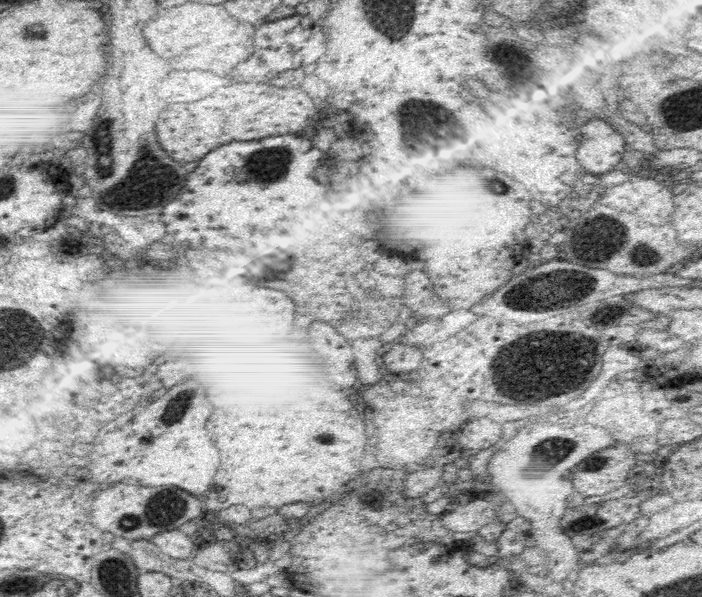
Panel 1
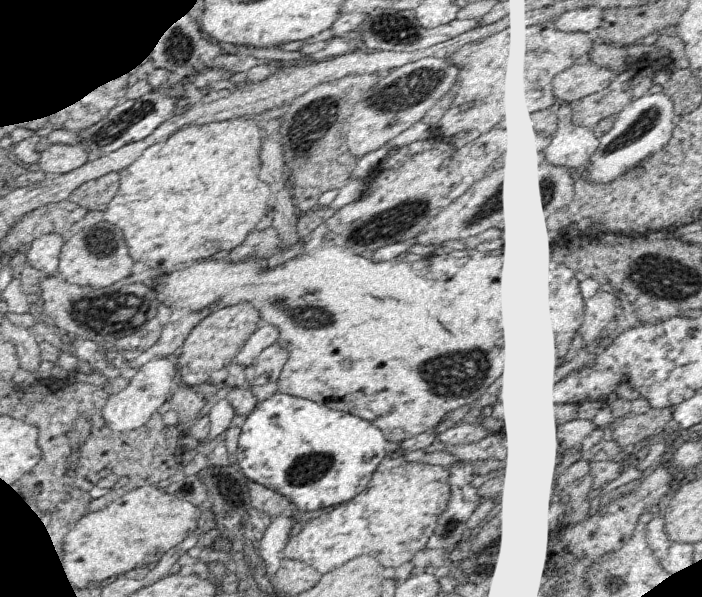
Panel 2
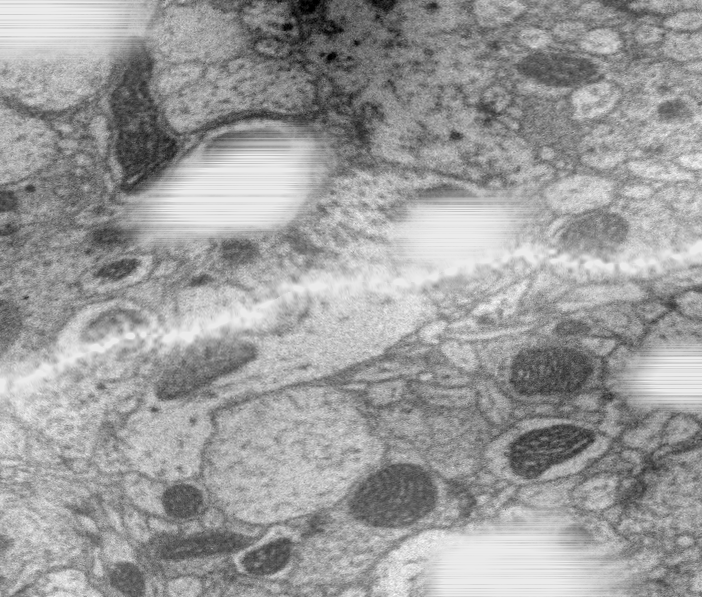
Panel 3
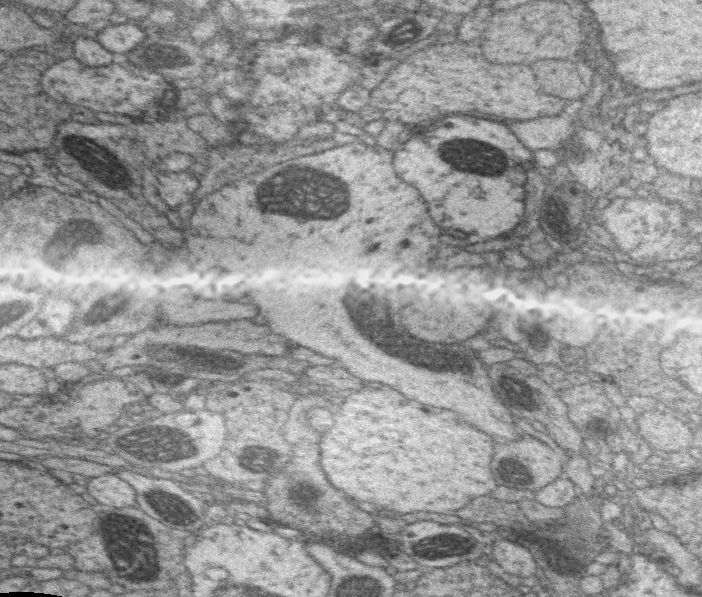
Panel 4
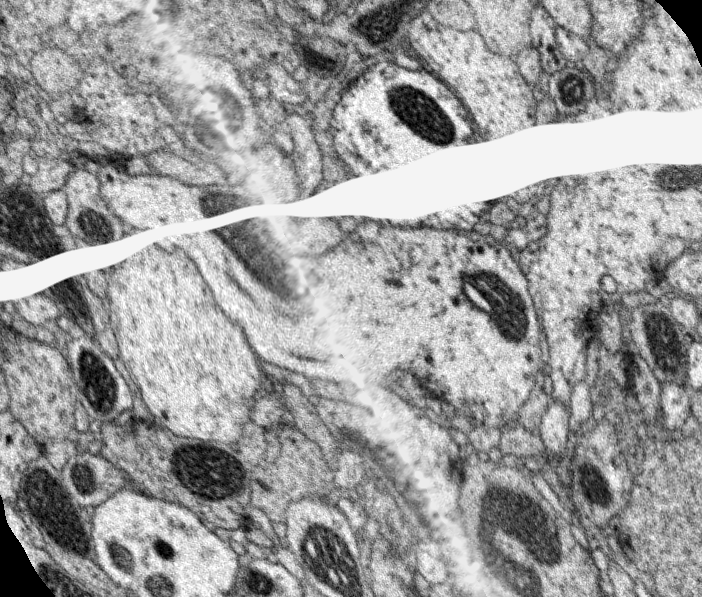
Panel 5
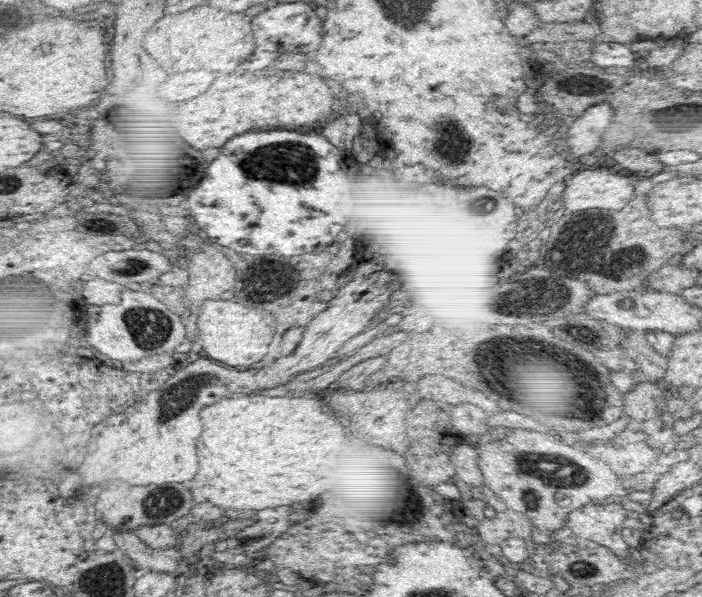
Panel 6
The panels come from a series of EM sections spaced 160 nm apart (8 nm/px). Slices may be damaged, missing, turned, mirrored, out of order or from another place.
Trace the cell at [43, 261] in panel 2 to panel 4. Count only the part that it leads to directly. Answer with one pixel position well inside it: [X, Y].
[561, 494]

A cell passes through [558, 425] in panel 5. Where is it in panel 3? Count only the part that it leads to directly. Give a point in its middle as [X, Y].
[580, 193]

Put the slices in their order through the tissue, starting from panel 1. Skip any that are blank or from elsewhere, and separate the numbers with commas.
1, 6, 3, 5, 4, 2

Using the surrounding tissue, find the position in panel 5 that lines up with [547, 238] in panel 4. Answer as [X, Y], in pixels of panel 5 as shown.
[321, 78]

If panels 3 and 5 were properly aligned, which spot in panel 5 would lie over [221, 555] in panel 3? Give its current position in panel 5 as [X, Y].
[75, 324]

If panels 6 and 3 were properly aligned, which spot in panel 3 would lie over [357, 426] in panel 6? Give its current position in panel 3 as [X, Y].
[392, 432]

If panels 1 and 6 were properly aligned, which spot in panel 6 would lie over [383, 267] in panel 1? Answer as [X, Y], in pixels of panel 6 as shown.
[373, 283]

